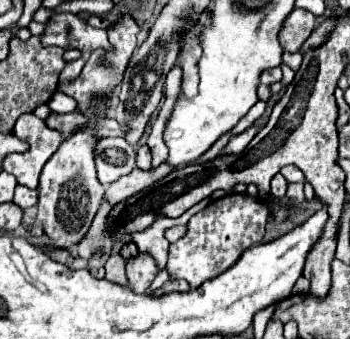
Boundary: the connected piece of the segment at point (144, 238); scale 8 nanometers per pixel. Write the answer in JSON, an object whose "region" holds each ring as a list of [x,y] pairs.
{"region":[[[206,198],[178,218],[164,218],[164,216],[160,216],[148,230],[132,234],[132,240],[138,244],[138,250],[150,252],[154,256],[158,268],[164,268],[166,266],[166,258],[168,258],[168,246],[170,246],[170,242],[164,236],[166,230],[172,228],[172,226],[186,225],[194,214],[203,210],[210,202],[211,198]]]}

